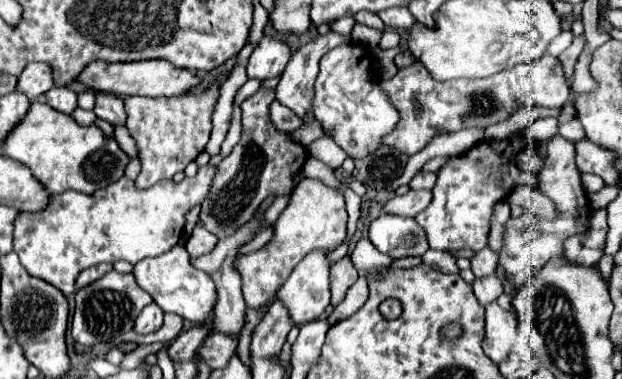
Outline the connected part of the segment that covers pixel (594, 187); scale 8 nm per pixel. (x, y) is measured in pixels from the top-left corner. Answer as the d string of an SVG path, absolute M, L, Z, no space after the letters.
M581 173L581 183L583 183L583 189L585 193L595 193L599 189L603 189L603 179L599 175L593 175L593 173Z

